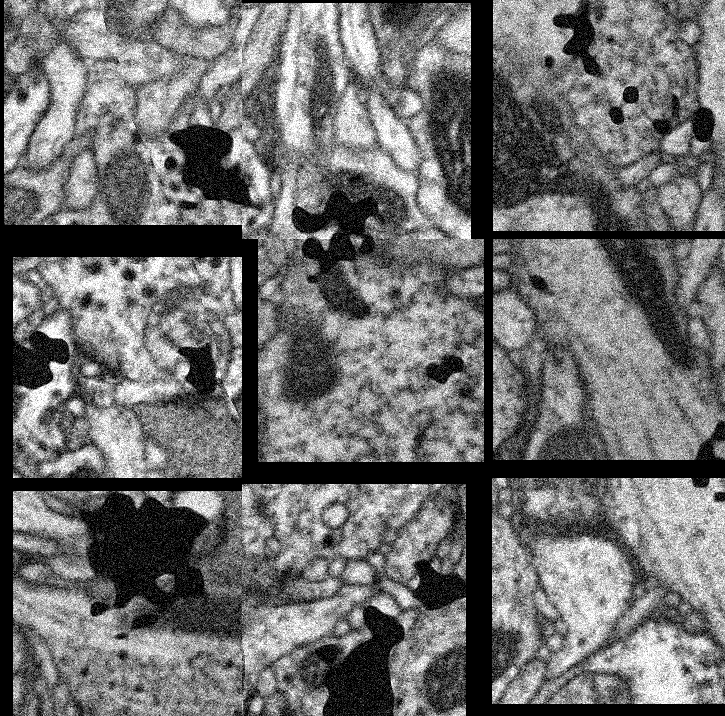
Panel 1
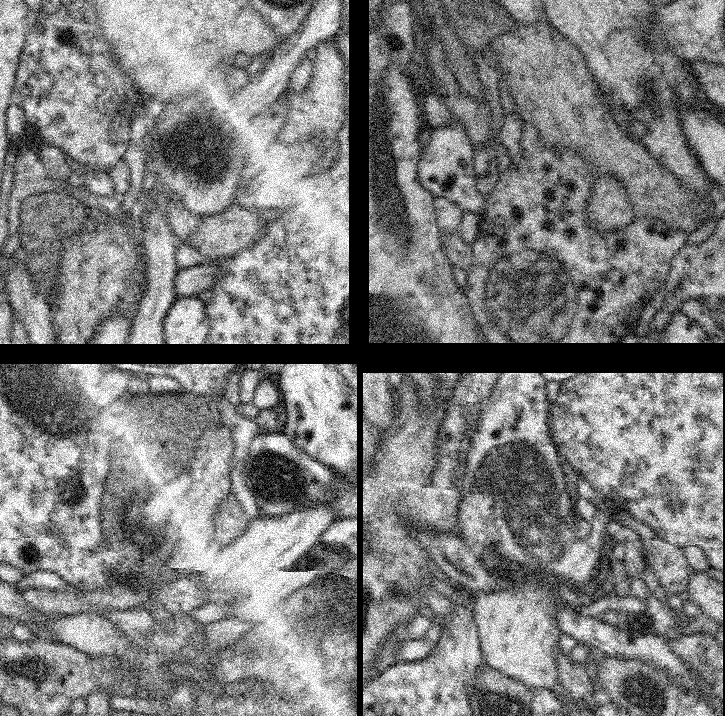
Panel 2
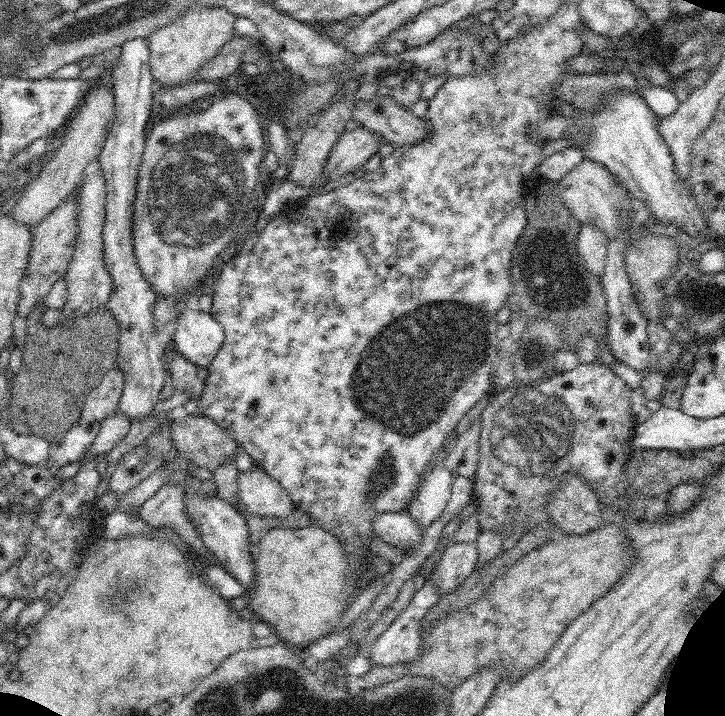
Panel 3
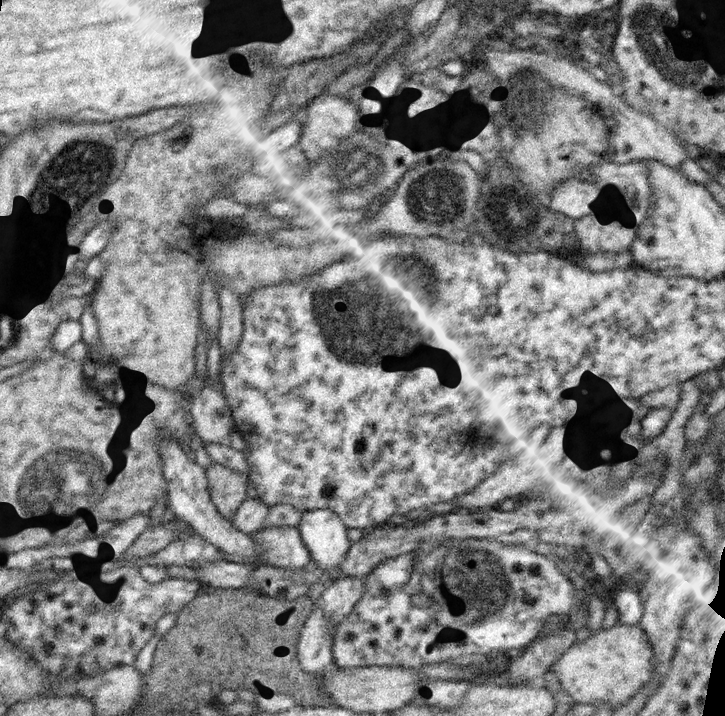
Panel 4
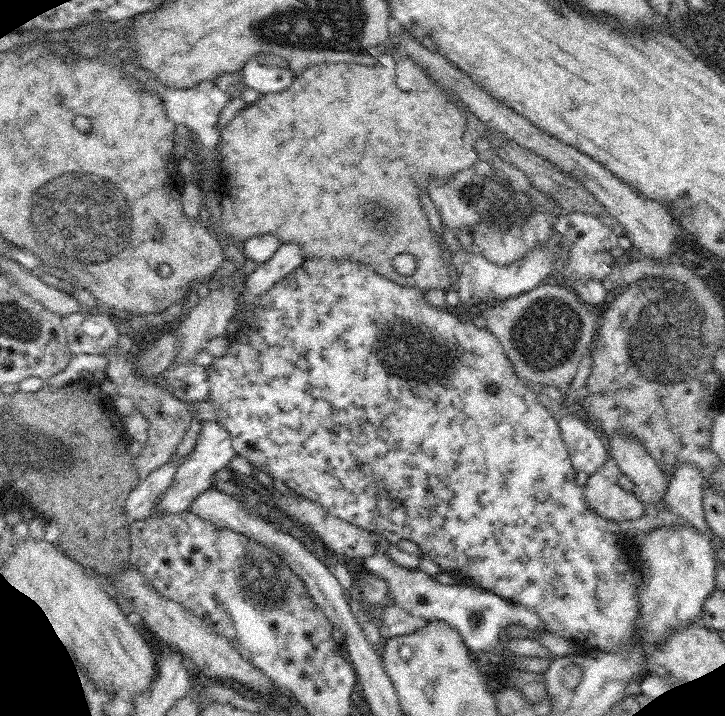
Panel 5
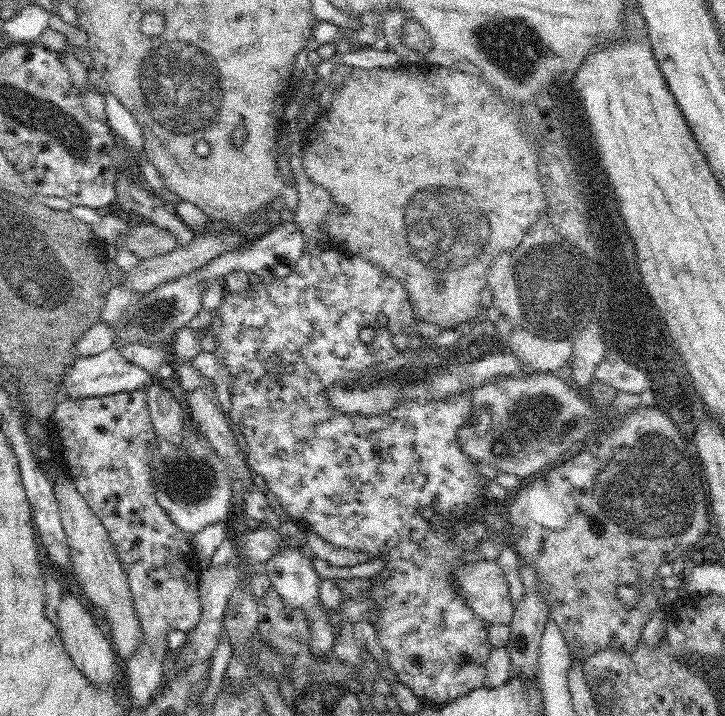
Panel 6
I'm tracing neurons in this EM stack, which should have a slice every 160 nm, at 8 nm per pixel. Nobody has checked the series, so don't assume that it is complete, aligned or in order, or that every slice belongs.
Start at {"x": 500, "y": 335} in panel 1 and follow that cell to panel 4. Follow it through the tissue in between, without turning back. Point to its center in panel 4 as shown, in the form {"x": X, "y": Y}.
{"x": 324, "y": 533}

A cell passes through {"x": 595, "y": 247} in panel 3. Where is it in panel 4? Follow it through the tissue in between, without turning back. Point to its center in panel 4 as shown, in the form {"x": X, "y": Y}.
{"x": 574, "y": 196}

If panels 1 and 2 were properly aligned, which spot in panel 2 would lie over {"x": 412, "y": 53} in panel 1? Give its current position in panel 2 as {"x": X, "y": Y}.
{"x": 264, "y": 16}

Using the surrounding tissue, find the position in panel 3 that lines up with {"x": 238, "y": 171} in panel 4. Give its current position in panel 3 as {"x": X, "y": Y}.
{"x": 485, "y": 554}

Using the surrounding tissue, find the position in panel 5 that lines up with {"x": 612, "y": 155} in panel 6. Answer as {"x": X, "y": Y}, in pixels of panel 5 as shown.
{"x": 469, "y": 50}

